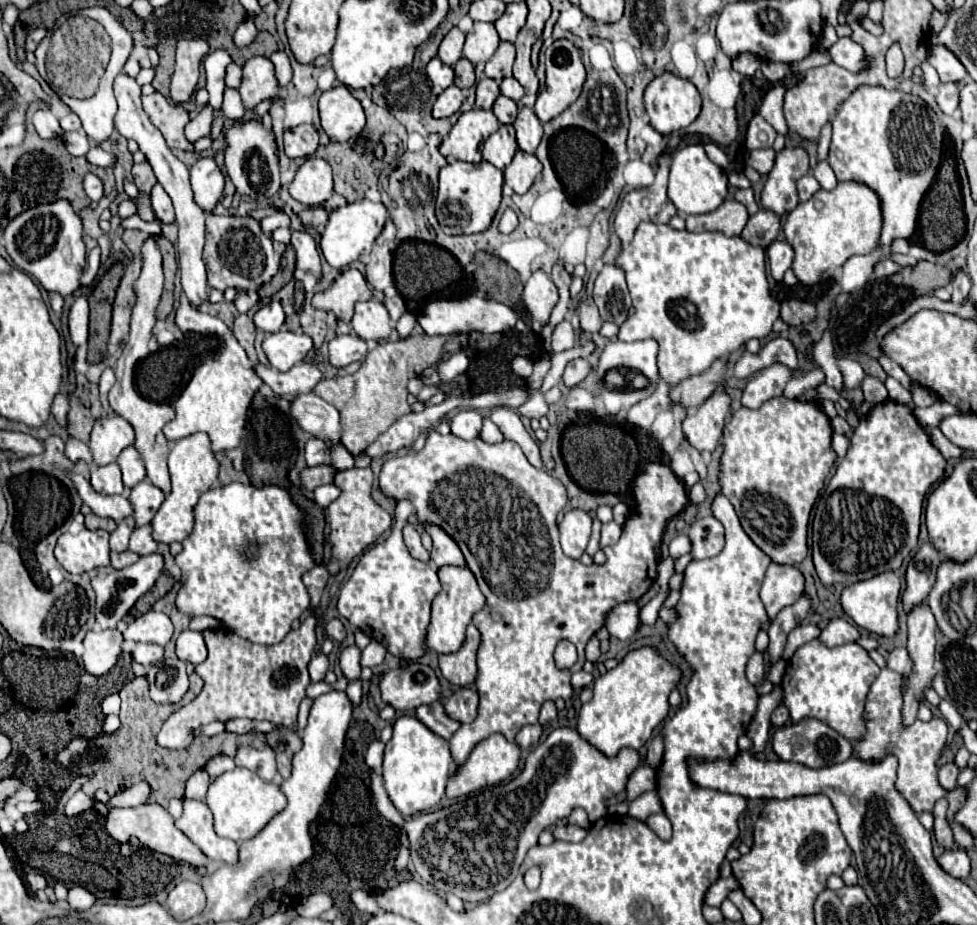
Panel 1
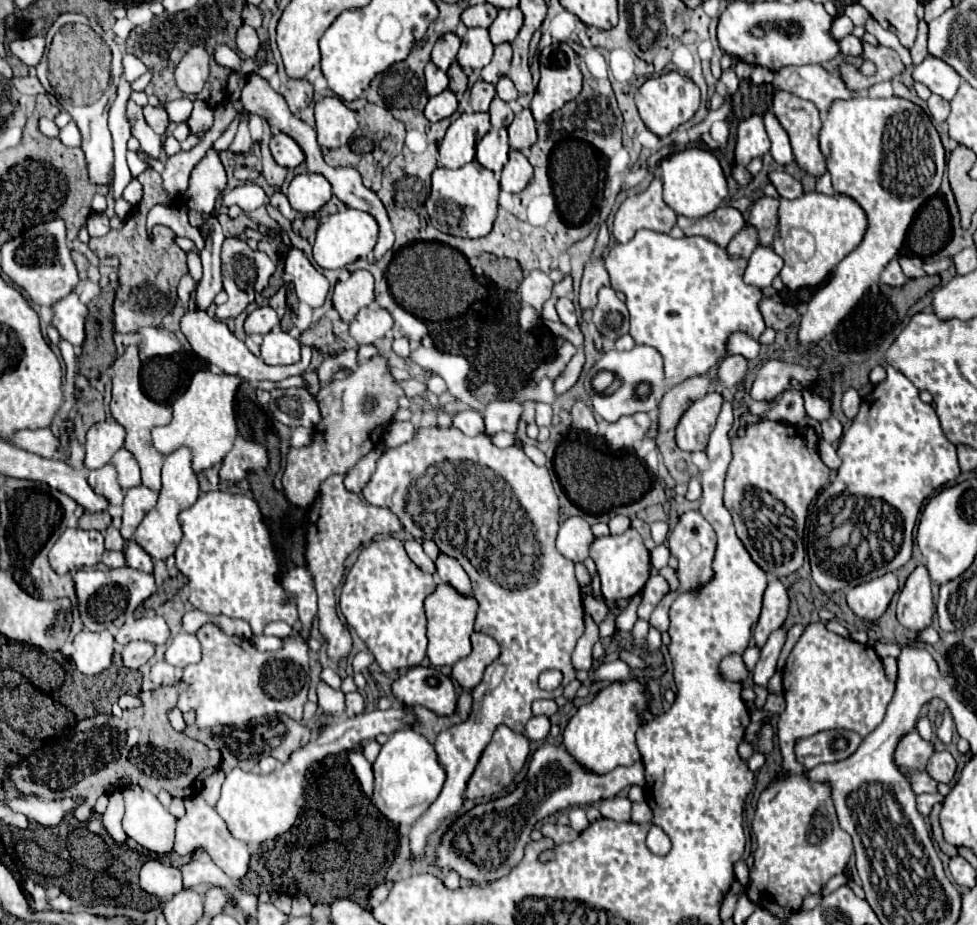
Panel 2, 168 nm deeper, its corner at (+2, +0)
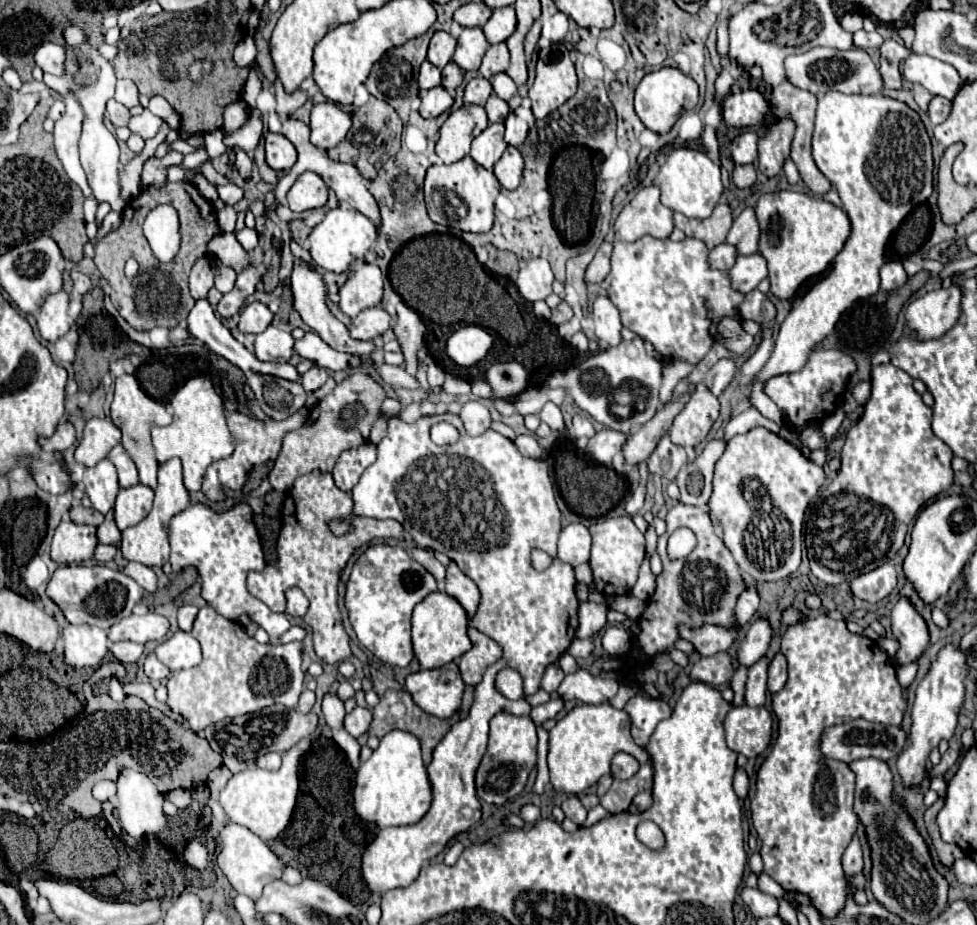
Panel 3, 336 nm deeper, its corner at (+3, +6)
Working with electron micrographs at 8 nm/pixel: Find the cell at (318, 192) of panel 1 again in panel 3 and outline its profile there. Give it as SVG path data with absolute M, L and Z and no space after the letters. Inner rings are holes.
M305 171L287 193L289 209L295 213L323 207L327 203L327 187L317 173Z

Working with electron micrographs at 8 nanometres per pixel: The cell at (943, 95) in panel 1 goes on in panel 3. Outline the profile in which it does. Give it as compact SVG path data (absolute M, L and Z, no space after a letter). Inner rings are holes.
M933 97L929 103L929 119L933 125L943 123L949 117L951 111L951 101L947 101L945 97Z

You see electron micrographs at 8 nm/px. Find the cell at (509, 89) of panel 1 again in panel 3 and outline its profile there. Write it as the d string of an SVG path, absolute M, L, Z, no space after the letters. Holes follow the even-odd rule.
M497 73L489 81L493 85L493 93L505 101L509 101L517 93L517 85L513 83L513 79L507 73Z

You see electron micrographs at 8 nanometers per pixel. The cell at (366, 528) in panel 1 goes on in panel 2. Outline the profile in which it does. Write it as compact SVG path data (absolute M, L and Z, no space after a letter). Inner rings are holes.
M332 475L320 485L320 495L316 503L308 511L308 527L306 527L306 561L308 569L314 577L314 587L318 593L318 619L320 619L320 633L326 637L328 643L328 657L332 661L340 661L352 649L352 637L346 625L336 615L336 599L334 589L340 585L344 577L344 561L346 557L362 547L368 545L376 535L386 535L400 531L400 521L394 513L382 507L374 507L366 503L358 493L352 493L344 487L344 475Z

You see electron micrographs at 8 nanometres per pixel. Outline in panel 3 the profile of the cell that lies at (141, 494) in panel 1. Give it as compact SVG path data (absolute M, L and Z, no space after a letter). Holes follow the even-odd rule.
M135 485L135 487L127 487L121 489L115 501L115 521L117 527L123 531L135 523L139 523L141 519L147 517L147 513L151 511L153 505L153 489L145 487L145 485Z

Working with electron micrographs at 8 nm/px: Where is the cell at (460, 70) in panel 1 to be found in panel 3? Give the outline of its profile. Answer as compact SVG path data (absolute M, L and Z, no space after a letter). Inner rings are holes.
M451 61L451 63L445 65L445 69L443 69L441 73L443 73L441 85L443 85L451 95L455 95L455 89L457 89L457 87L461 85L461 81L463 81L463 71Z

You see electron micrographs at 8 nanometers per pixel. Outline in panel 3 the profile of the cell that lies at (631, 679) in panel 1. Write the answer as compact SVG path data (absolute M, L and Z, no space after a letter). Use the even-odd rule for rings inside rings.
M609 703L601 705L577 705L563 719L555 723L549 731L549 753L547 765L551 775L551 785L559 793L583 793L587 787L595 785L611 769L611 759L617 751L633 753L639 763L650 760L650 755L635 741L629 733L629 715L625 711L613 709Z

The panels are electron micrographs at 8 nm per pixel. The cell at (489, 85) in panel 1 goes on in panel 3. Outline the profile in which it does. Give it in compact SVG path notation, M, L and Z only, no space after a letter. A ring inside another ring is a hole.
M475 77L467 83L465 87L465 105L485 105L485 101L489 99L489 95L493 93L493 87L491 83L485 79L485 77Z

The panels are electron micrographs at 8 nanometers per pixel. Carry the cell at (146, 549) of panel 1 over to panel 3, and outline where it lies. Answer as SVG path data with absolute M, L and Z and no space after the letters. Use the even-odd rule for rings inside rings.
M131 561L131 563L127 563L125 573L127 573L129 577L133 577L147 593L155 593L155 591L157 591L157 577L155 577L155 573L153 573L151 567L145 567L145 565L141 565L141 563Z

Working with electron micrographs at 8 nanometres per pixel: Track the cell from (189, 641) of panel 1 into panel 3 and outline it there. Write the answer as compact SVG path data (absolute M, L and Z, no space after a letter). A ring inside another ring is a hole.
M177 631L173 637L157 645L155 655L171 671L189 669L201 661L201 647L191 633Z

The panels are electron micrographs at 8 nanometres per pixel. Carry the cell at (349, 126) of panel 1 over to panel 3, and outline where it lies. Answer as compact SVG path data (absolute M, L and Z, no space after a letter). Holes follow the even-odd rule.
M325 101L311 109L311 143L317 149L331 149L339 145L351 127L351 117L343 113L335 103Z

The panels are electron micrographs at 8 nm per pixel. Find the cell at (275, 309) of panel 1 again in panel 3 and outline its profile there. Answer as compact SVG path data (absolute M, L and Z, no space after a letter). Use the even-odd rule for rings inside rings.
M251 303L251 305L247 305L241 311L239 331L245 333L245 335L247 333L257 335L257 333L261 333L261 331L265 331L269 327L271 319L273 319L273 313L269 311L267 305L263 305L263 303Z

